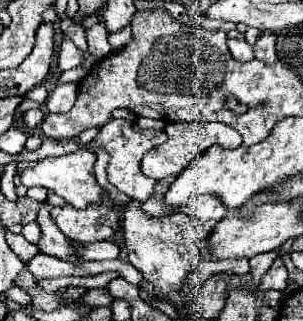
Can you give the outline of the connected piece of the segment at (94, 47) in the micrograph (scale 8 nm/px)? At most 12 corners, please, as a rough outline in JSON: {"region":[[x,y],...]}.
{"region":[[102,22],[86,28],[88,52],[104,58],[112,46]]}

